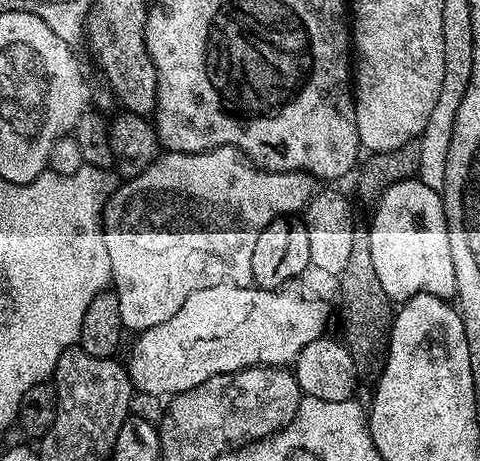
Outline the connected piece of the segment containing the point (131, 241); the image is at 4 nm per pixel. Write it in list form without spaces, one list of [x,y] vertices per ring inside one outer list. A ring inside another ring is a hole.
[[[216,146],[213,150],[201,150],[193,154],[163,152],[155,159],[152,166],[145,168],[137,177],[126,179],[111,193],[111,197],[108,198],[102,212],[105,223],[103,232],[105,248],[109,248],[109,260],[111,261],[113,293],[121,304],[121,320],[124,327],[128,331],[142,332],[157,324],[165,324],[165,320],[169,320],[169,316],[173,316],[173,312],[177,312],[177,308],[181,308],[181,304],[185,304],[185,300],[189,300],[189,296],[193,292],[197,292],[206,286],[216,286],[217,284],[252,285],[253,247],[257,244],[257,236],[261,236],[264,228],[275,218],[298,215],[311,200],[313,193],[311,182],[313,183],[312,175],[302,170],[260,168],[247,154],[235,149],[234,146]]]

